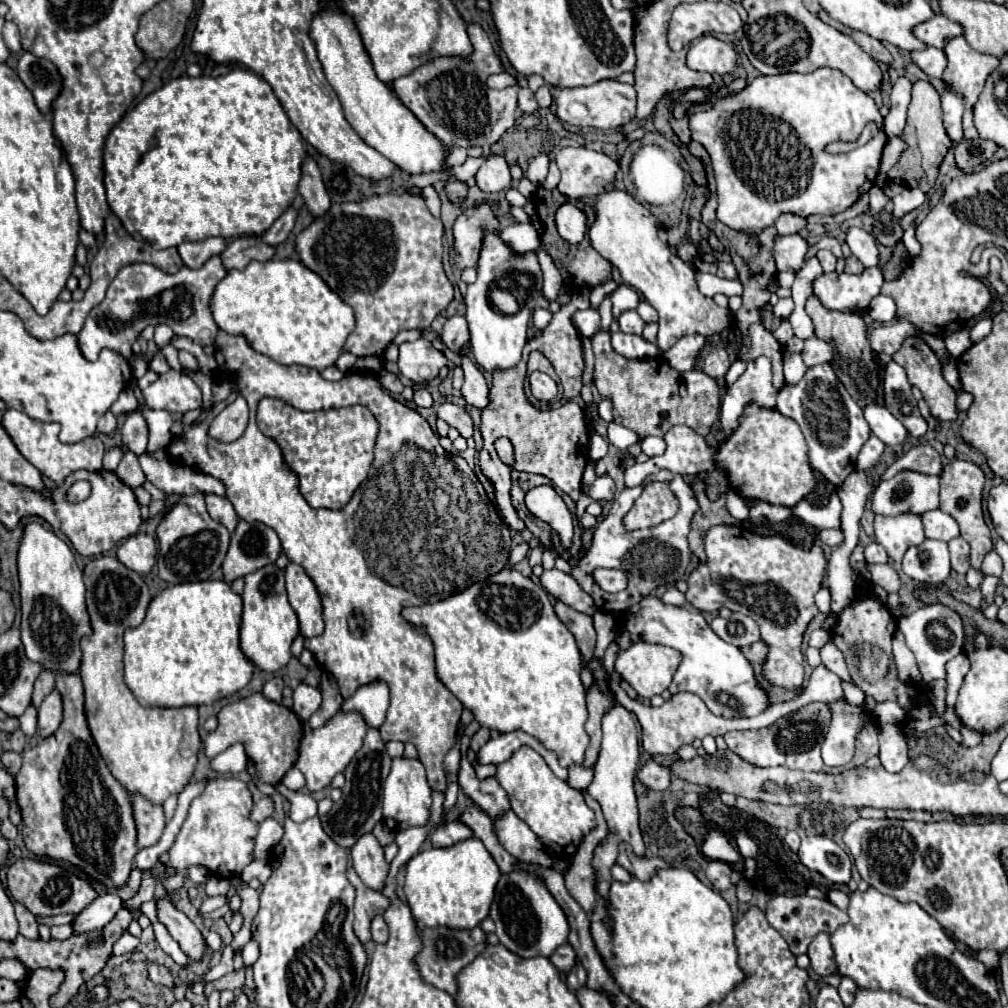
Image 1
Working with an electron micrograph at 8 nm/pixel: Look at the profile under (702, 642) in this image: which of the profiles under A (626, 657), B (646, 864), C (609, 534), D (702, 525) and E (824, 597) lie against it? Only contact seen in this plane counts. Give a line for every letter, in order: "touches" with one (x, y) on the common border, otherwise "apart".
A: touches (666, 646)
B: apart
C: touches (633, 604)
D: apart
E: apart

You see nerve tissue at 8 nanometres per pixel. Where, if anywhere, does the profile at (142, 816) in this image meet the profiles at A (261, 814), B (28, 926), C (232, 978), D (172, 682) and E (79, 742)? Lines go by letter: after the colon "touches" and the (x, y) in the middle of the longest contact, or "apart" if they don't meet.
A: apart
B: apart
C: apart
D: apart
E: touches (135, 822)

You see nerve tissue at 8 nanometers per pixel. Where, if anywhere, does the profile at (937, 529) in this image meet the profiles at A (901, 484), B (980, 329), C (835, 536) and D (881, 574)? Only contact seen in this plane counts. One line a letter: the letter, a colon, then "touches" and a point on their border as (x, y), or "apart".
A: touches (929, 510)
B: apart
C: apart
D: apart

